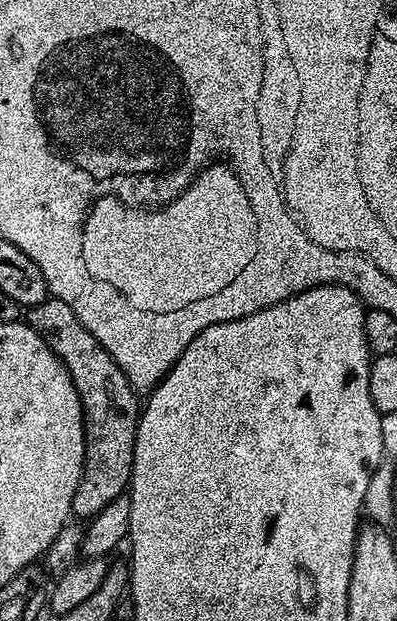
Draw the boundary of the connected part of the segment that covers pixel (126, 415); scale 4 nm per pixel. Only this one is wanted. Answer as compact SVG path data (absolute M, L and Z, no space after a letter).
M50 296L37 306L28 307L27 322L57 353L57 359L67 368L79 392L85 413L85 463L79 488L75 488L73 514L81 520L92 520L107 508L107 504L128 491L129 477L133 475L139 394L127 380L123 368L115 364L111 352L107 352L107 348L103 348L87 328L83 328L79 316L75 316L63 300Z

